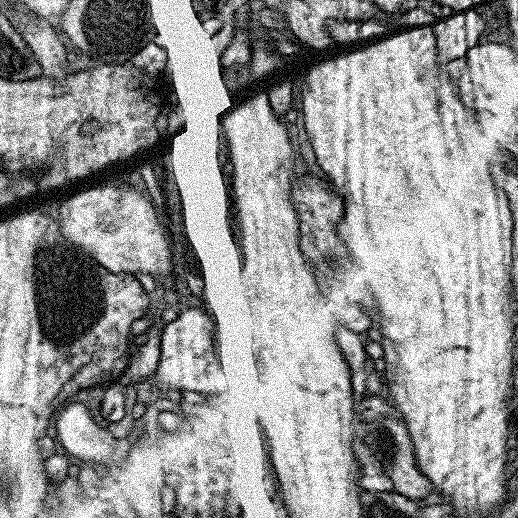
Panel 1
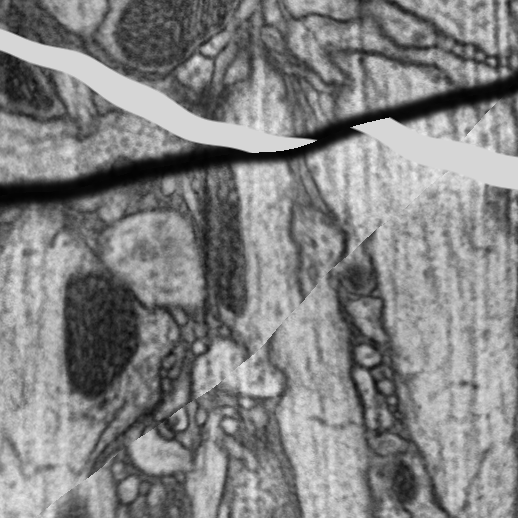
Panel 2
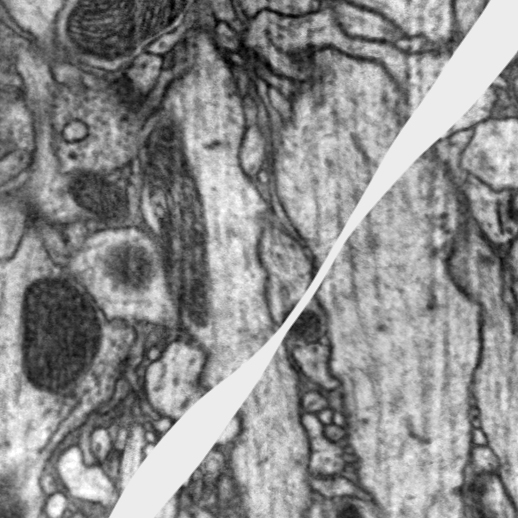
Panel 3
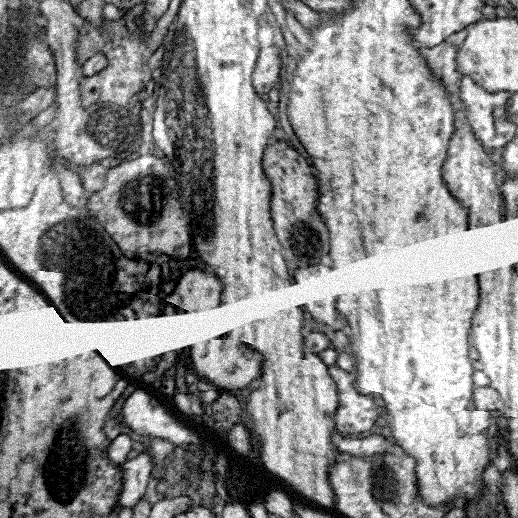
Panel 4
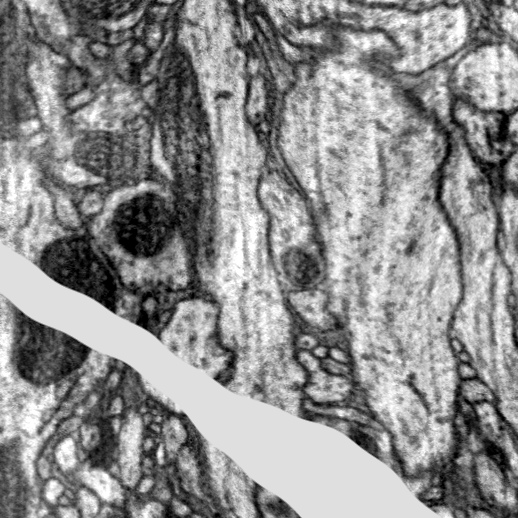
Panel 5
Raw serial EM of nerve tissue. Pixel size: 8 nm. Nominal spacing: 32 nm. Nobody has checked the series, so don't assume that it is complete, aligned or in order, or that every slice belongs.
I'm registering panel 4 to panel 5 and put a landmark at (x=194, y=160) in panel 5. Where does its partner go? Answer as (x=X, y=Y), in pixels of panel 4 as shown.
(x=193, y=131)

